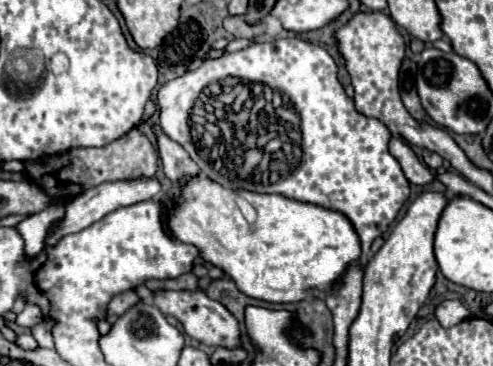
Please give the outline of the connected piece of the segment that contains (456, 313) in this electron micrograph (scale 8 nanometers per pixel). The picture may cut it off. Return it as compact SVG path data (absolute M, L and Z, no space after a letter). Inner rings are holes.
M444 300L436 306L434 316L444 328L448 328L448 326L454 326L456 322L462 322L464 318L468 318L470 312L464 308L464 304L460 300Z

